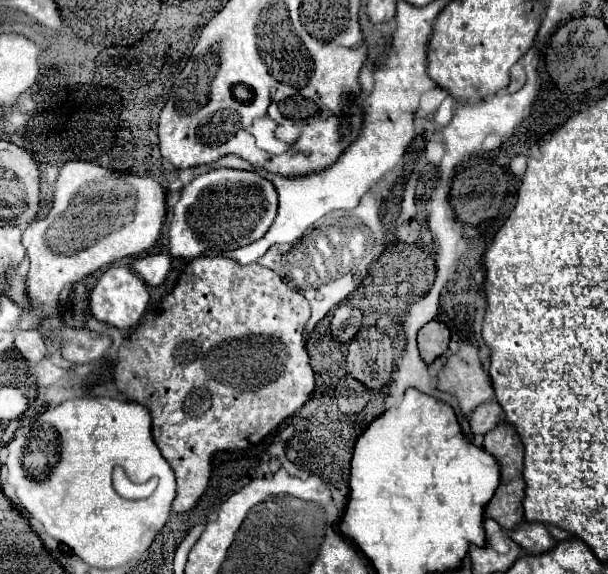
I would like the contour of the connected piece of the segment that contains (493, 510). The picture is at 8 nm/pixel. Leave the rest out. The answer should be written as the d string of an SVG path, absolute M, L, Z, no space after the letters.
M500 421L492 431L488 431L482 445L484 445L484 449L488 453L492 453L498 459L500 469L502 469L500 487L496 489L492 501L488 503L486 515L492 517L492 519L496 519L504 529L514 529L524 519L524 509L522 509L524 489L526 489L524 477L522 477L522 469L524 469L524 445L522 445L516 429L510 423L506 423L506 421Z

